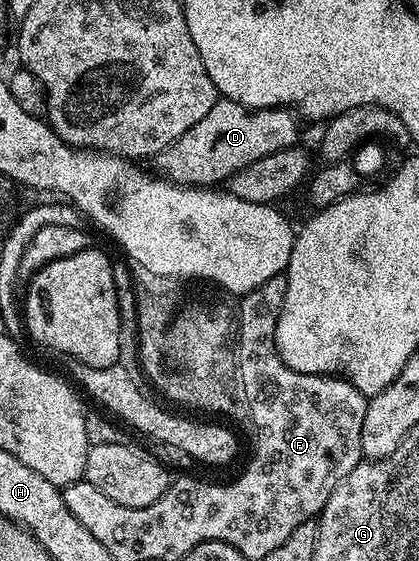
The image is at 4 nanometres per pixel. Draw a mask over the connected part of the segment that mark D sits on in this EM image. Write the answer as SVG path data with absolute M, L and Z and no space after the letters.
M217 97L214 108L210 108L194 128L182 132L174 144L155 154L155 173L180 186L212 188L227 183L228 178L246 168L246 164L254 164L254 160L262 160L262 156L270 156L270 152L297 145L301 141L299 124L297 115L288 108L251 110L229 98Z

